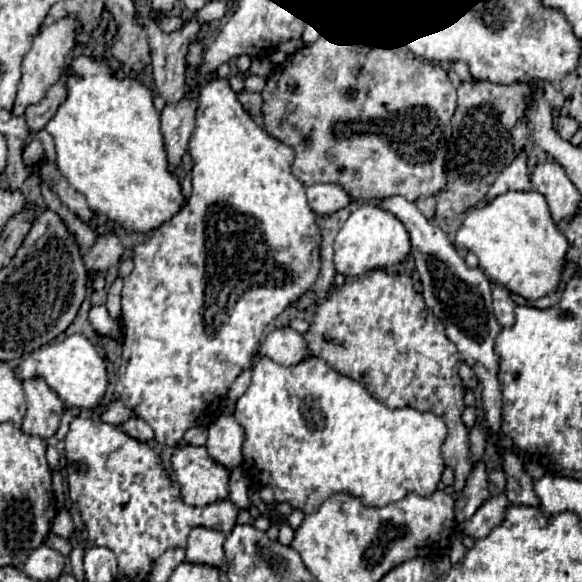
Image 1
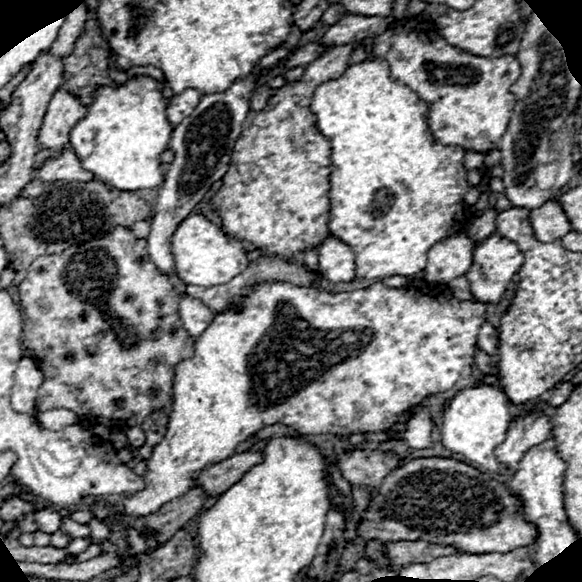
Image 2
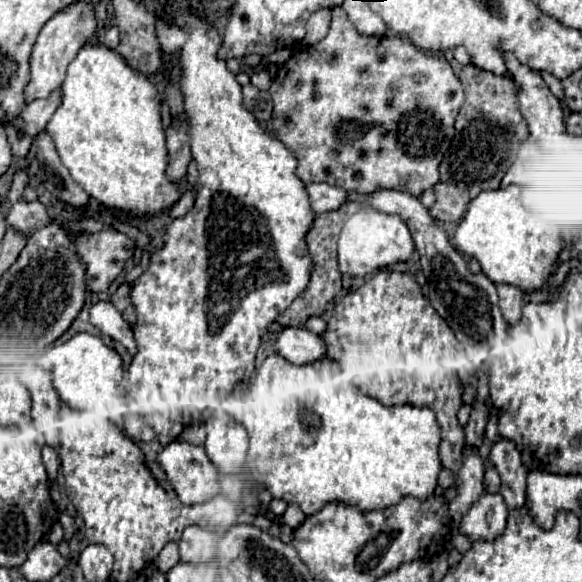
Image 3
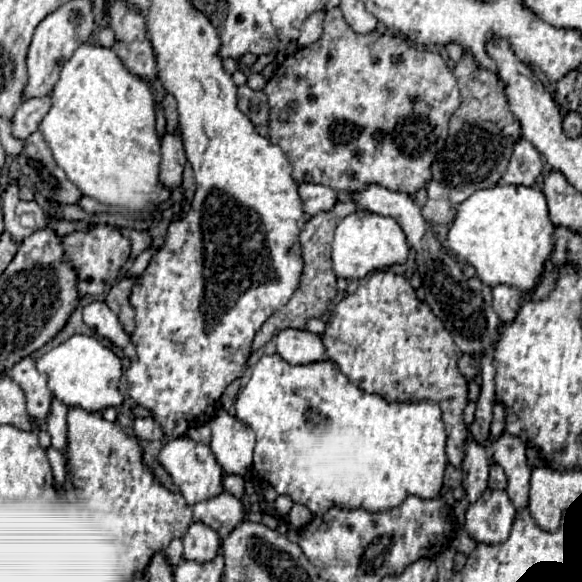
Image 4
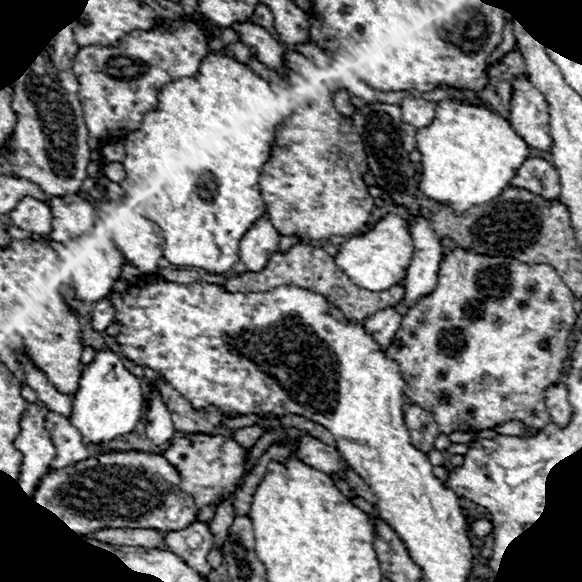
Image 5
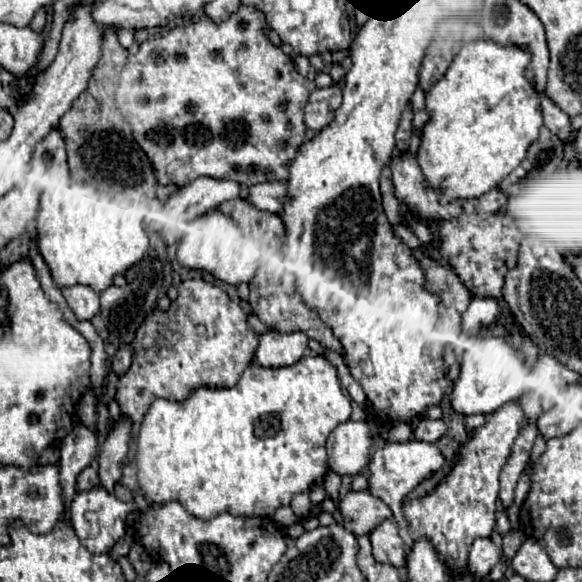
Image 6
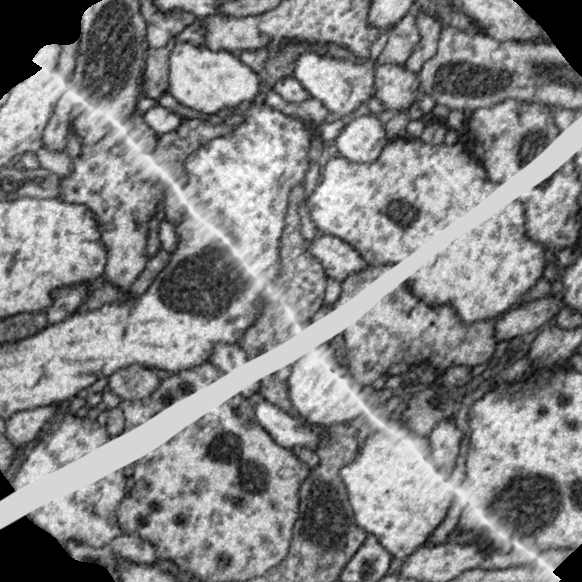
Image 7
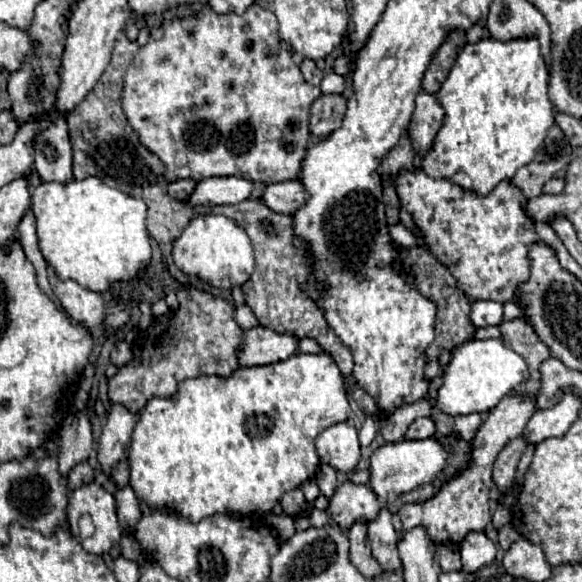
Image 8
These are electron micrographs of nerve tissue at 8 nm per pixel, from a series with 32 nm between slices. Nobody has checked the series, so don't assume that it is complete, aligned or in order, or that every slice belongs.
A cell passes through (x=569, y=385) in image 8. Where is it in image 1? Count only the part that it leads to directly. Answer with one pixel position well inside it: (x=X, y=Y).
(x=44, y=410)

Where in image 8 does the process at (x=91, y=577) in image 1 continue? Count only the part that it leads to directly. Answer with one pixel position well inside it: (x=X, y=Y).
(x=477, y=550)

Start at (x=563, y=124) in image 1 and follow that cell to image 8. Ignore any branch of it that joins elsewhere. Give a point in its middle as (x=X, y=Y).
(x=6, y=127)

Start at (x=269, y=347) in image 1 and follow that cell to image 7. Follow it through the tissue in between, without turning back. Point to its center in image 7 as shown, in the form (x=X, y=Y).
(x=341, y=259)

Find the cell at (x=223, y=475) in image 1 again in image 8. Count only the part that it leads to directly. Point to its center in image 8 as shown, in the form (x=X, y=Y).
(x=397, y=468)

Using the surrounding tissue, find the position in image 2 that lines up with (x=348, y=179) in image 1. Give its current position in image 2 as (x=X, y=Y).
(x=165, y=305)

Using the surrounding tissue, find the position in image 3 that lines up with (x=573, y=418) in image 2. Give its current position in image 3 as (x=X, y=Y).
(x=22, y=456)

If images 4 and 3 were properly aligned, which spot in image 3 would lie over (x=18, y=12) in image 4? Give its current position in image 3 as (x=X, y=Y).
(x=23, y=11)

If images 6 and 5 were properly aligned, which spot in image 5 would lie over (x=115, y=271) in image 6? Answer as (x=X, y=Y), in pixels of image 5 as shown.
(x=422, y=157)

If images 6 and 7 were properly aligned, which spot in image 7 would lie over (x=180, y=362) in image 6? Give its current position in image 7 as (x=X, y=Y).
(x=422, y=331)

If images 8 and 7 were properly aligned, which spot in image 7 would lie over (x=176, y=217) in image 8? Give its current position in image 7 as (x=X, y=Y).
(x=327, y=438)

